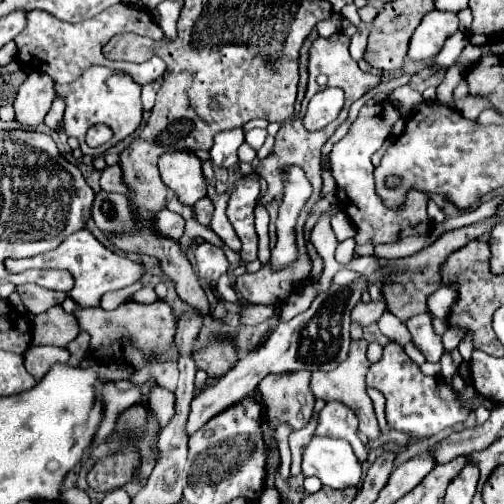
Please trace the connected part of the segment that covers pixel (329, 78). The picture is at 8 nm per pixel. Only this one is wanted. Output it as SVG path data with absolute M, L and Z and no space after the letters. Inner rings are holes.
M337 32L329 38L317 38L313 40L311 48L309 48L309 82L307 82L307 98L317 94L317 90L323 90L325 86L337 86L345 92L345 100L351 104L355 102L357 98L361 98L365 92L369 92L371 88L375 88L381 80L373 74L365 74L357 62L349 56L349 36L343 34L343 32Z

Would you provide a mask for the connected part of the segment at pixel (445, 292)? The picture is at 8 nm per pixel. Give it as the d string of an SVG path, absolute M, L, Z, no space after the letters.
M443 284L437 292L429 296L427 300L429 312L435 314L436 318L446 318L451 306L455 304L455 298L457 298L457 288Z

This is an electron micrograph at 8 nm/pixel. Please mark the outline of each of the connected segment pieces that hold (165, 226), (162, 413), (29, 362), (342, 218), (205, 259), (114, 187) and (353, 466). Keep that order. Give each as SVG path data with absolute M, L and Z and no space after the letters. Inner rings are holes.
M161 210L155 218L155 230L161 232L163 236L171 236L171 238L179 240L183 234L183 228L185 228L183 216L179 216L171 210Z
M159 386L151 390L151 408L157 414L159 426L165 426L171 420L171 416L173 416L173 402L175 402L175 396L169 390L159 388Z
M29 346L23 358L27 372L39 382L51 370L53 364L67 364L71 354L67 348L57 346Z
M339 212L331 218L331 226L333 226L333 232L337 236L339 242L343 242L345 238L353 238L355 236L355 224L351 222L351 218L345 214L345 212Z
M203 242L197 246L197 266L199 266L199 276L209 284L217 282L223 272L227 272L227 258L225 252L209 242Z
M107 166L101 172L101 188L105 192L119 192L119 194L127 194L127 186L121 180L121 168L115 166Z
M311 438L311 442L305 448L301 468L305 476L317 476L325 486L331 486L331 488L357 486L363 476L361 462L355 458L355 452L349 446L349 442L335 440L335 438Z

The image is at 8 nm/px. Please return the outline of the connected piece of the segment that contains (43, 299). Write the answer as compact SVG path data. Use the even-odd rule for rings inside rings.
M37 284L19 285L16 288L27 310L31 314L41 314L45 310L49 310L51 306L57 306L61 304L65 298L67 298L67 292L55 292L55 290L47 290L47 288L41 288Z

